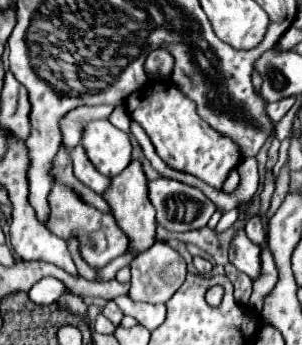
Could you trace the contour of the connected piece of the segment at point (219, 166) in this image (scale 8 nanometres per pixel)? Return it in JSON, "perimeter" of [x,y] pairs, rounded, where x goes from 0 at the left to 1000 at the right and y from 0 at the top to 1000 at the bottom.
{"perimeter":[[[493,235],[460,264],[421,281],[414,293],[427,339],[474,368],[500,414],[520,432],[520,449],[573,490],[626,501],[679,525],[685,536],[732,548],[758,501],[791,478],[798,438],[791,426],[705,380],[659,333],[646,299],[566,235]]]}

